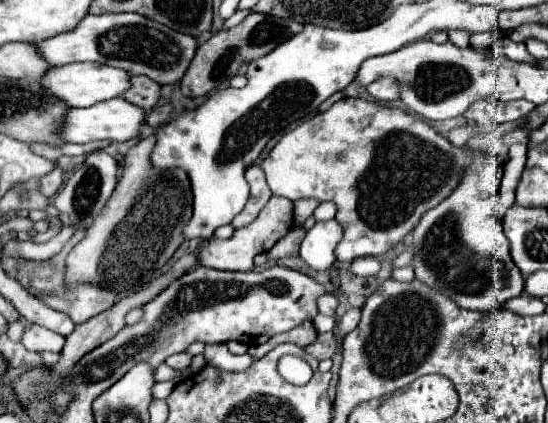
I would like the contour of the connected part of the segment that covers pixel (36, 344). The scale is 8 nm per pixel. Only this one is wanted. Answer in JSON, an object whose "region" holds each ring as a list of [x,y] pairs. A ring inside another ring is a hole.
{"region":[[[19,316],[19,322],[25,326],[21,344],[27,350],[31,350],[31,352],[61,352],[61,348],[65,344],[63,336],[59,336],[39,324],[29,322],[25,316]]]}

